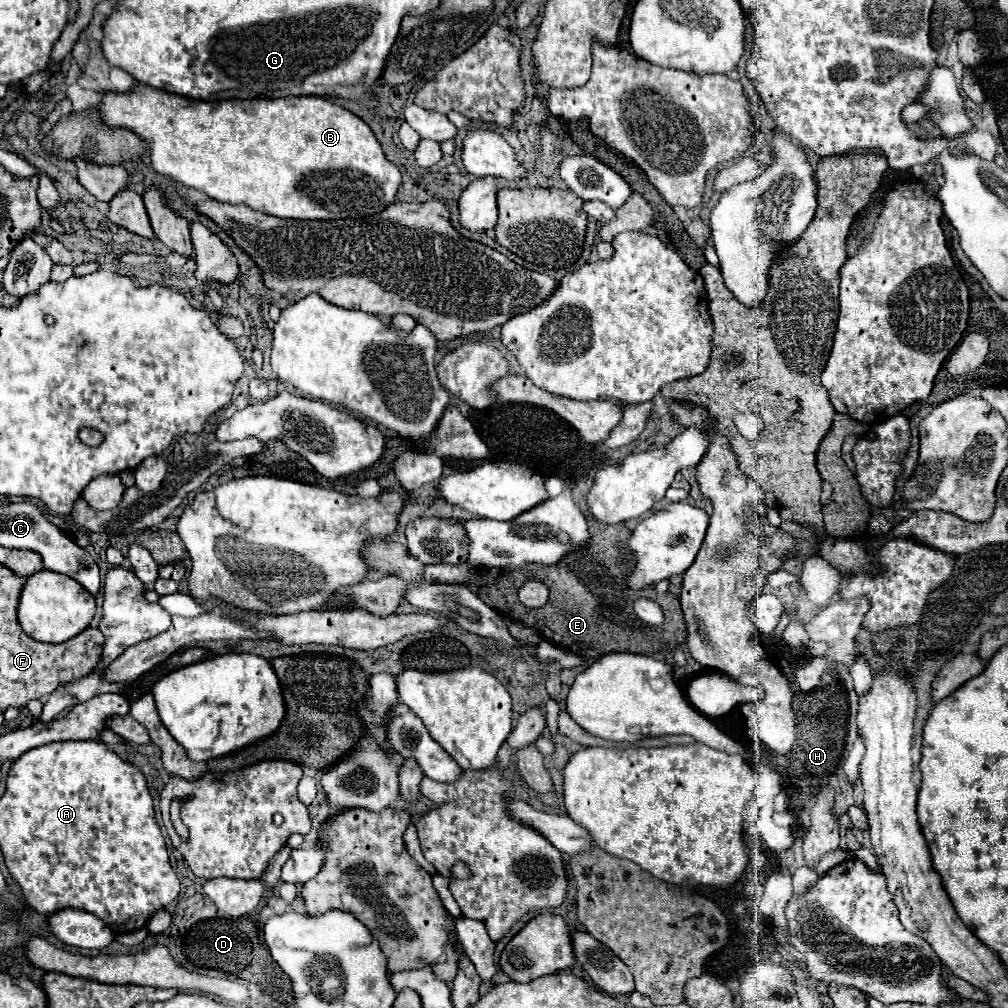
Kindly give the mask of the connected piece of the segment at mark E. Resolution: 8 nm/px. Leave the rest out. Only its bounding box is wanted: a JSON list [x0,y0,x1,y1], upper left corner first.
[468,519,686,659]

